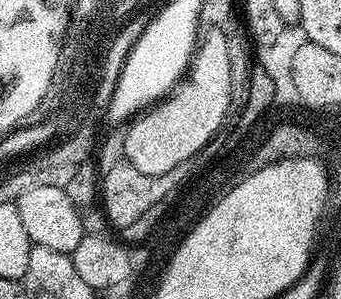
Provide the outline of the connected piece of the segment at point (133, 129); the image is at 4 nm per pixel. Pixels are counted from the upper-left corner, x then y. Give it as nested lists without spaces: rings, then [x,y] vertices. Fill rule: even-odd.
[[[208,27],[199,36],[191,62],[180,82],[159,102],[148,107],[143,113],[137,114],[127,124],[128,132],[124,135],[122,155],[123,158],[130,161],[130,165],[134,165],[134,169],[151,175],[162,175],[170,171],[172,163],[180,163],[180,159],[184,159],[184,155],[193,155],[196,152],[196,147],[201,147],[204,139],[211,137],[212,127],[216,127],[216,123],[220,123],[220,115],[224,115],[225,105],[230,105],[228,102],[229,59],[230,53],[226,46],[226,36],[218,29]]]

